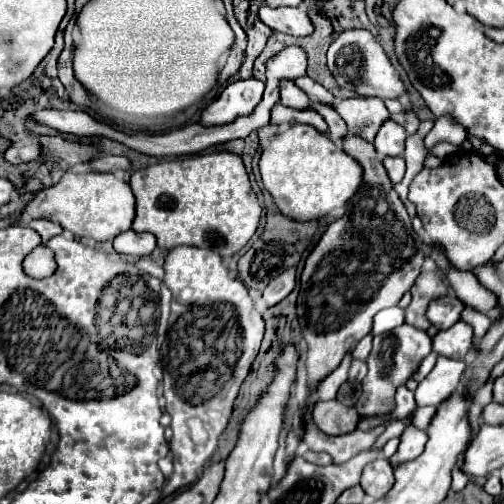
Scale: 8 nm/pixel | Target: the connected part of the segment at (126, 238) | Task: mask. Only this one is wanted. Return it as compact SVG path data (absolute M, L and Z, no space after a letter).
M125 231L115 237L113 247L117 253L125 255L135 255L135 257L145 257L151 255L153 249L157 247L157 239L151 233L135 233L135 231Z

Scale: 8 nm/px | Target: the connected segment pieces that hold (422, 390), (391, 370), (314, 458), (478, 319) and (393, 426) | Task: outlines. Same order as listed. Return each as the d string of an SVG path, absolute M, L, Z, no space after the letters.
M439 357L433 371L423 381L419 381L419 387L415 389L417 407L439 407L441 401L447 401L447 397L455 395L455 391L459 389L459 377L463 375L463 369L463 361Z
M407 323L375 337L373 341L373 351L367 359L369 365L369 373L363 379L363 395L357 403L357 411L361 417L365 415L389 415L394 408L394 395L399 387L403 385L413 371L419 367L419 363L423 361L423 357L431 353L431 339L425 331L419 331Z
M307 451L303 455L303 459L307 459L313 465L331 465L333 463L333 459L329 457L329 453L315 453L315 451Z
M471 305L463 307L461 319L473 327L475 337L481 337L481 333L485 333L489 329L489 325L491 325L491 319L485 313L479 313L477 309L471 309Z
M409 415L409 417L405 417L405 419L399 419L399 421L395 421L395 423L389 423L389 427L385 429L385 433L375 441L375 447L383 447L391 437L399 437L401 433L403 433L403 429L411 423L411 419L413 419L413 415Z

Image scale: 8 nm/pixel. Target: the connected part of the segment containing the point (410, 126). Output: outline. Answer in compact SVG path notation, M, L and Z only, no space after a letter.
M409 111L407 115L391 115L391 119L393 119L395 123L399 123L401 127L405 127L407 135L415 135L417 129L419 129L419 119L415 117L413 111Z

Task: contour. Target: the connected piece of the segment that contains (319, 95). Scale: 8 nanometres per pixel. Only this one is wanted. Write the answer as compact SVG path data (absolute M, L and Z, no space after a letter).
M299 77L297 81L295 81L295 85L299 87L299 89L303 89L313 101L317 101L317 103L323 103L323 105L333 105L335 103L335 97L323 87L323 85L319 85L319 83L315 83L311 77Z

